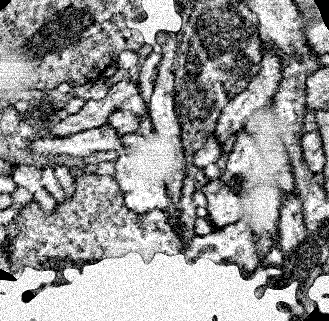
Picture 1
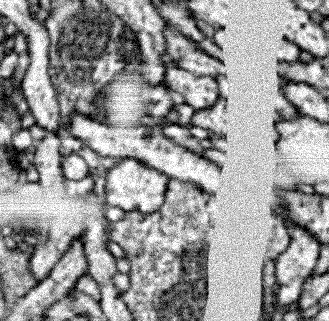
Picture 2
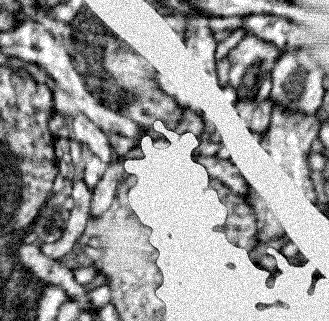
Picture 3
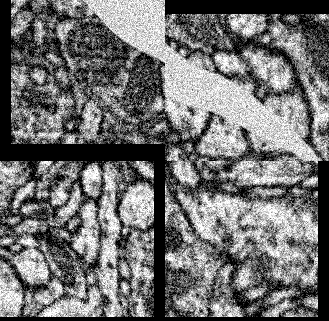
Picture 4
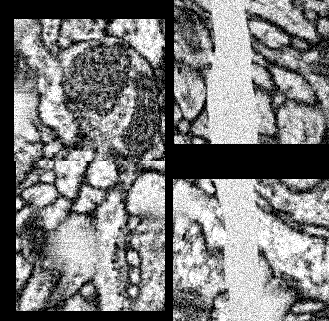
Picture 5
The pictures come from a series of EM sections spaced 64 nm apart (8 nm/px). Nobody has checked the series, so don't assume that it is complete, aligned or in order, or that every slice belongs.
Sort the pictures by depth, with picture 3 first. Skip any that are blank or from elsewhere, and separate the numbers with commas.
3, 1, 2, 5, 4

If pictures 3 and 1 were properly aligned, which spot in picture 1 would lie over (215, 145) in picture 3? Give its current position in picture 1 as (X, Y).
(195, 198)

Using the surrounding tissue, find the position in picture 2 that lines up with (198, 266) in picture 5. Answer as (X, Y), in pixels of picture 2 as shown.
(196, 219)

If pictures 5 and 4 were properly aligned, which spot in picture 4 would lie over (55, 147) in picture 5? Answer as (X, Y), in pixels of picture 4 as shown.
(72, 120)

